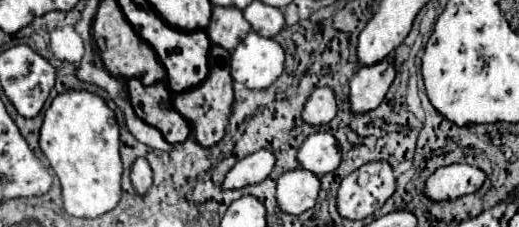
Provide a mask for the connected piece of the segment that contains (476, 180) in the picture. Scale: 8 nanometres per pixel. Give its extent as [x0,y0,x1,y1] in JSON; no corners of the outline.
[426,163,486,201]

